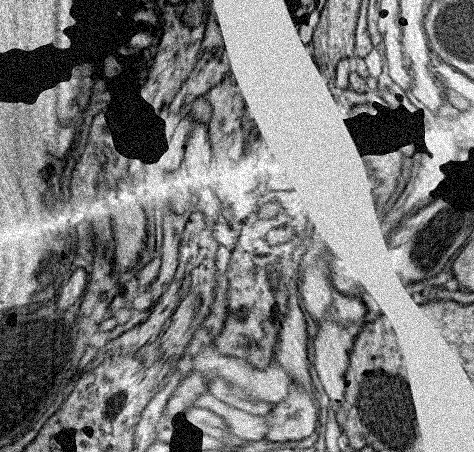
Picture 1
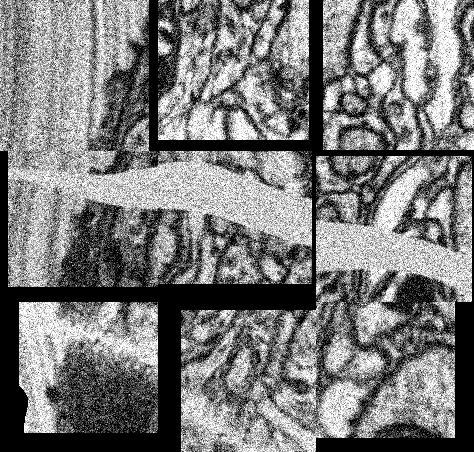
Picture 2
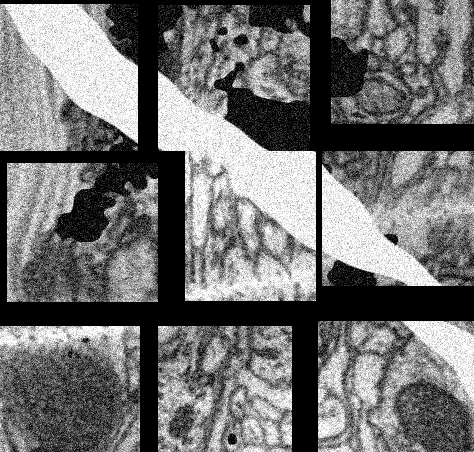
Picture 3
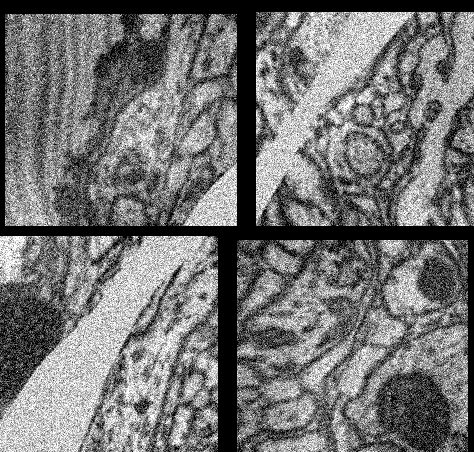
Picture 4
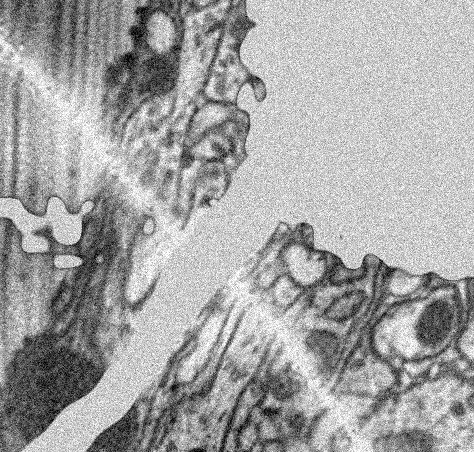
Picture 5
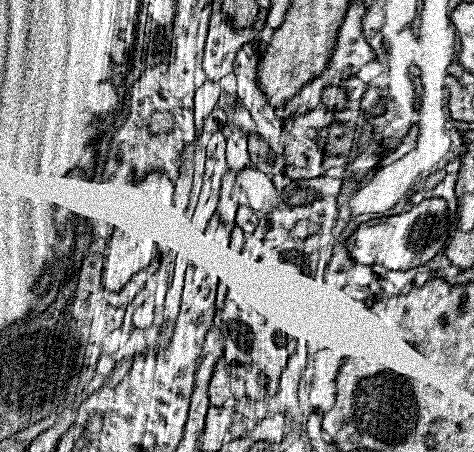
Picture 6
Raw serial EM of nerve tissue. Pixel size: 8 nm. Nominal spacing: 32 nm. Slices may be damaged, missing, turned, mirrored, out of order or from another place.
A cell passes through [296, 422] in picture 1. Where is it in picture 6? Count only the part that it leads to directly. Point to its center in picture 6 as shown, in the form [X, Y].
[275, 428]

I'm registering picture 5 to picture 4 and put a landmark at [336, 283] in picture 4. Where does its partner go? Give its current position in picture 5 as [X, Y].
[325, 314]

